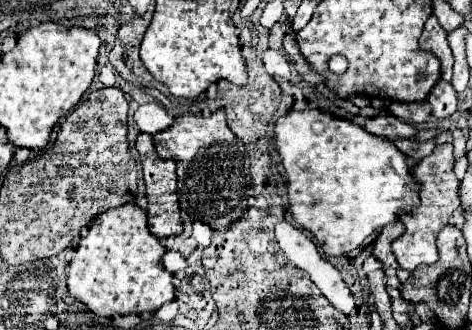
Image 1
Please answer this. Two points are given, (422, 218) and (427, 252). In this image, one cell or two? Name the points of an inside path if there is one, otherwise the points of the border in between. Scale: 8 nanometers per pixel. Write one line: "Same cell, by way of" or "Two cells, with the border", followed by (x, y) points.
Same cell, by way of (426, 250)

